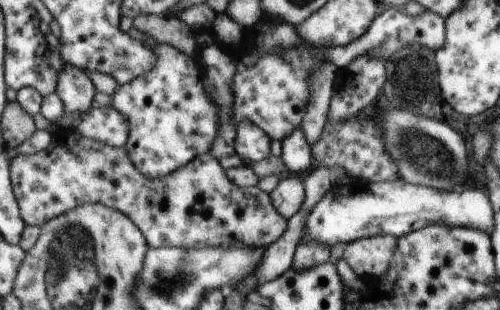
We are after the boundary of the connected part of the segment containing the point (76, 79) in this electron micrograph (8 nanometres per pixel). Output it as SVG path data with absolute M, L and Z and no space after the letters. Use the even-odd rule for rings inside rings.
M72 64L63 69L58 92L64 98L69 114L79 115L96 107L97 90L89 71Z

